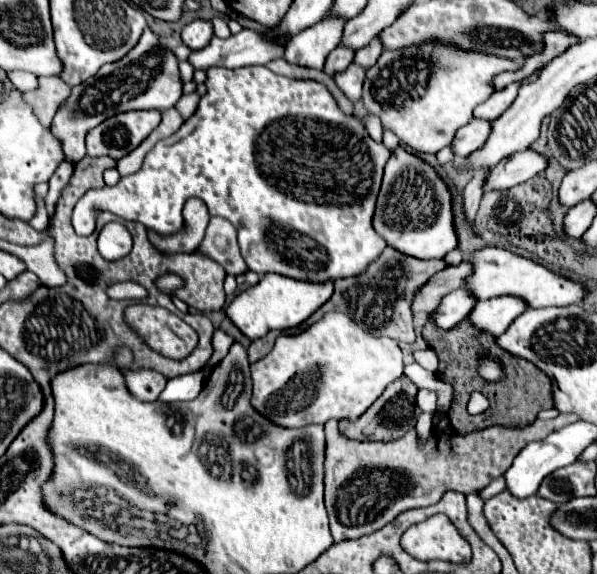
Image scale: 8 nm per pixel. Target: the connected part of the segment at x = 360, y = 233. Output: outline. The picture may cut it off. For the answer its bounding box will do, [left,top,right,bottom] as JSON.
[73,67,387,281]

